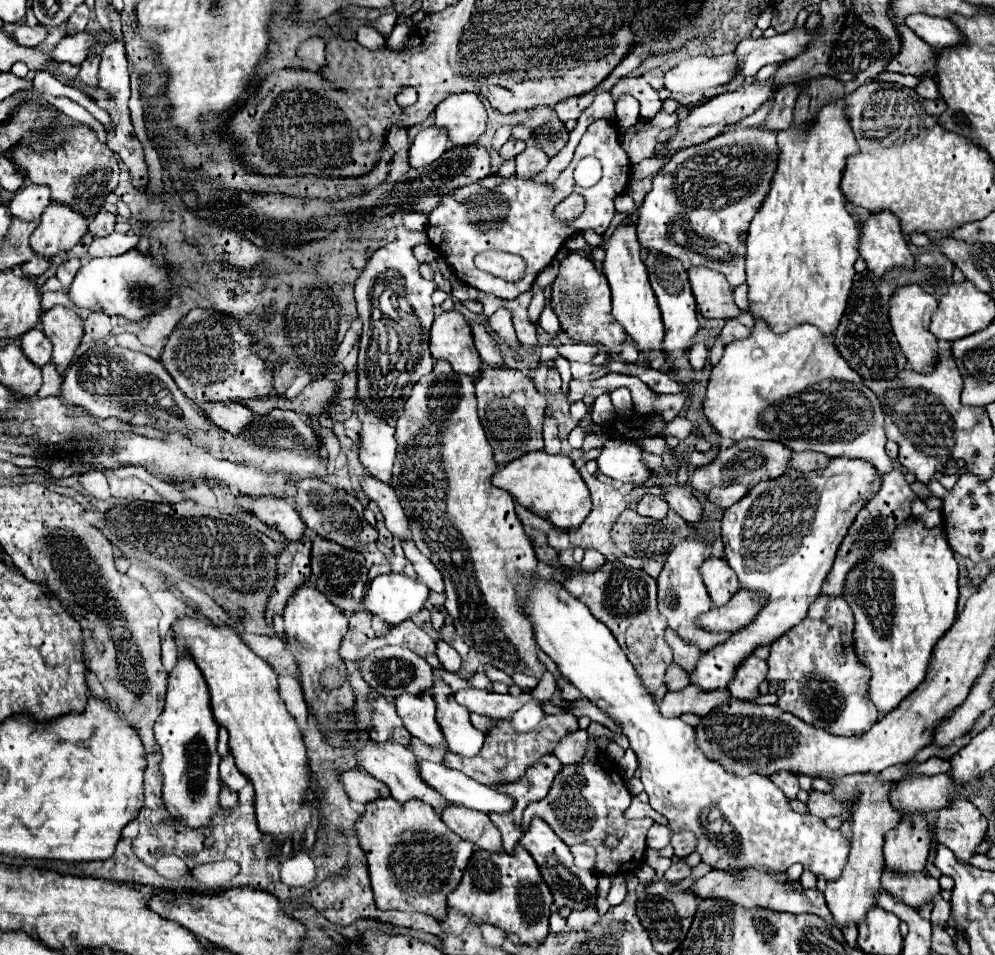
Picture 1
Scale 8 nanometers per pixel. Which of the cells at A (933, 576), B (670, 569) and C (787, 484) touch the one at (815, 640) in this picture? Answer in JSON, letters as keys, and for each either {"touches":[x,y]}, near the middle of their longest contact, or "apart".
{"A":{"touches":[858,657]},"B":"apart","C":{"touches":[796,623]}}

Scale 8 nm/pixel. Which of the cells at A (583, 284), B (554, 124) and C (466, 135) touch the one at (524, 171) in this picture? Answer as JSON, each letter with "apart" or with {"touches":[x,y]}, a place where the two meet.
{"A":"apart","B":{"touches":[540,150]},"C":"apart"}

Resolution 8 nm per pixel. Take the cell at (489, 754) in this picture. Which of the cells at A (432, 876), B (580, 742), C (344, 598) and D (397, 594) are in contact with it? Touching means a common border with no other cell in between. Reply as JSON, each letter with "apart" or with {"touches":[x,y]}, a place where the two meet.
{"A":"apart","B":{"touches":[562,737]},"C":"apart","D":"apart"}

